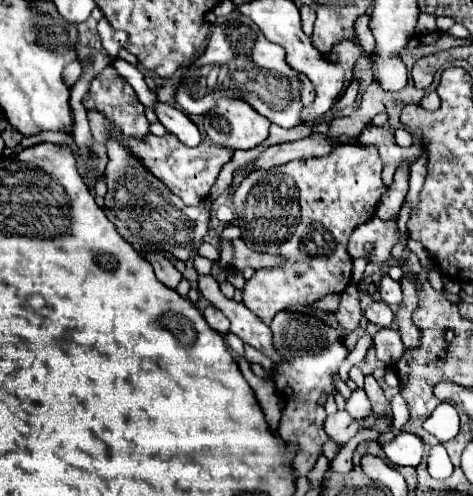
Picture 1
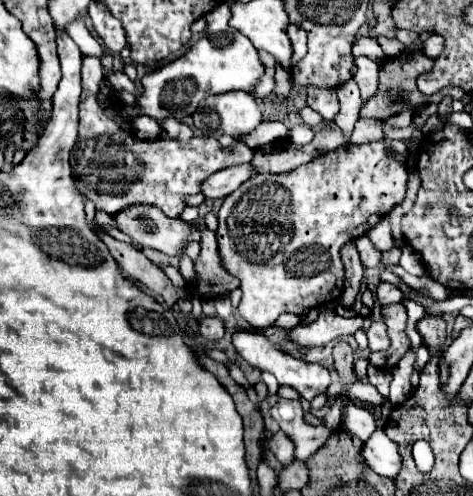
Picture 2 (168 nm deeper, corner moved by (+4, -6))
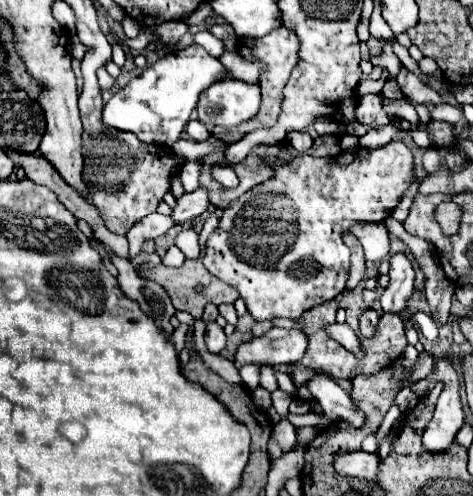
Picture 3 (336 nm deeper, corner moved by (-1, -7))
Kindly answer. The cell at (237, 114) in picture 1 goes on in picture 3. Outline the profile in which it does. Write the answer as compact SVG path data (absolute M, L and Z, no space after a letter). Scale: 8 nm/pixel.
M227 78L201 92L197 104L199 122L207 128L239 126L259 112L259 102L261 92L257 84Z

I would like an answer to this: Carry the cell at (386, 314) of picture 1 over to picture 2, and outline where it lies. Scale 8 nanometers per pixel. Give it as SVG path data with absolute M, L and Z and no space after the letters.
M320 309L320 315L314 323L300 323L288 331L290 341L298 347L318 347L326 345L338 337L352 335L358 327L362 327L362 317L340 317L334 309Z

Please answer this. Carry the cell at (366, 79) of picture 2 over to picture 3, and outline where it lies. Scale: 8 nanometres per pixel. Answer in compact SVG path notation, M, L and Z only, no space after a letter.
M379 92L359 98L359 102L355 106L355 118L357 118L357 122L367 124L369 128L391 122L387 112L383 110L383 96Z

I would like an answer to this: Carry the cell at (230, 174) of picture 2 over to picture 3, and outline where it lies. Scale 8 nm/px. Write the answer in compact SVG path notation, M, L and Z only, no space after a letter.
M197 188L195 192L189 192L189 194L183 194L181 198L177 198L177 206L173 208L171 218L175 220L175 224L183 224L183 222L189 222L195 216L207 212L209 206L211 206L209 190Z

